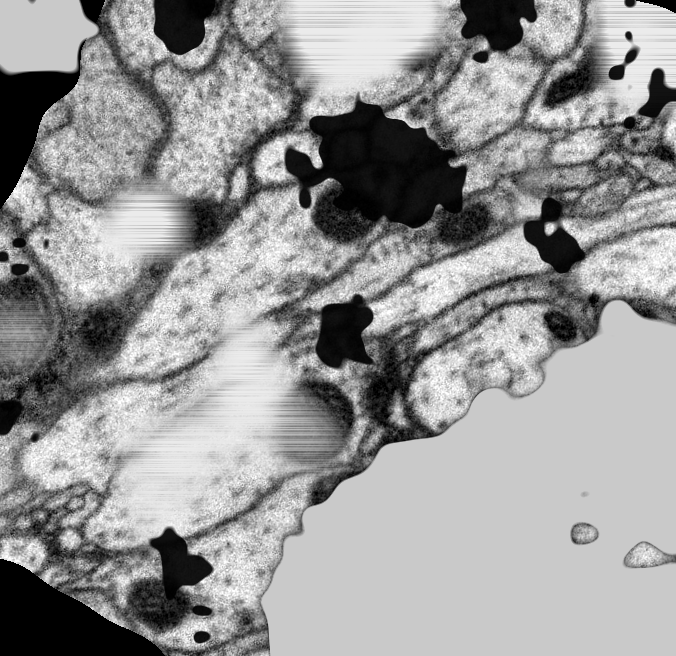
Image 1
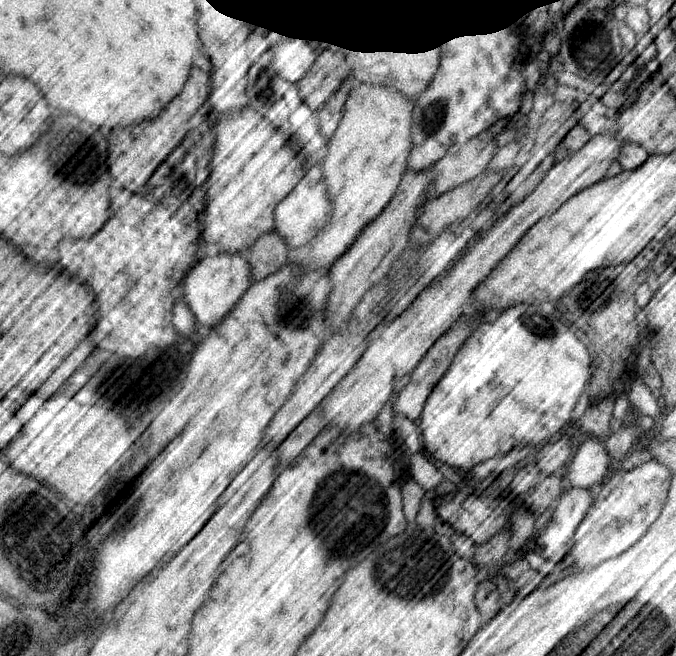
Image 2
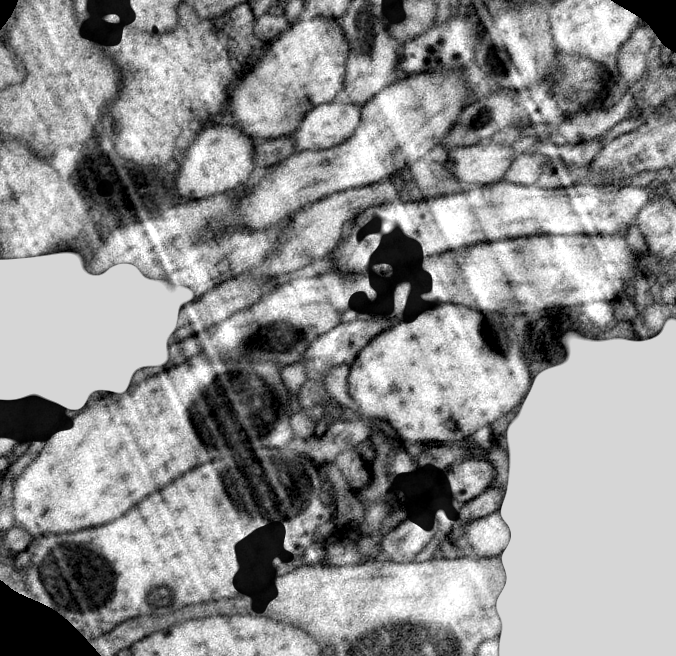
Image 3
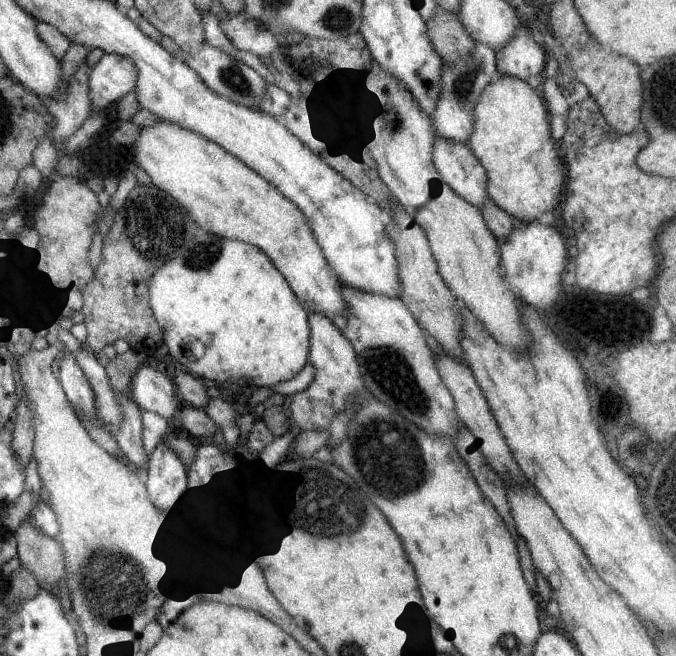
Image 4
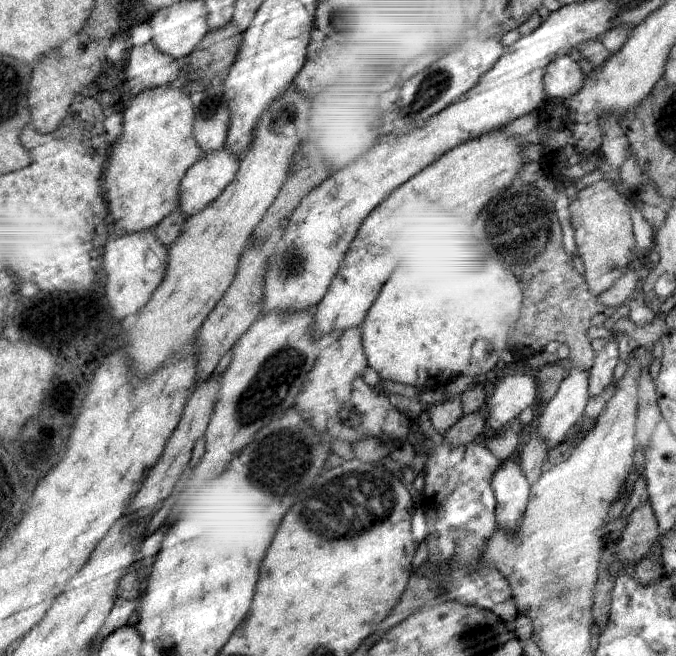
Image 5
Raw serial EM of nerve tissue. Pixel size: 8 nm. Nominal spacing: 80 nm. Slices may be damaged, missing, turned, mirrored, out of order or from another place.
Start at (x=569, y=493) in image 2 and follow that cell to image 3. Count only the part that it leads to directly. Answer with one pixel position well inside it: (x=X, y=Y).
(x=403, y=544)

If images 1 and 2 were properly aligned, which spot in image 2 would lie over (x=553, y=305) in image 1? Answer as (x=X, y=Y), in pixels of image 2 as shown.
(x=523, y=305)

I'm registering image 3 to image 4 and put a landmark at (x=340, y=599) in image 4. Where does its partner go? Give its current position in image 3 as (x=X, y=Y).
(x=193, y=557)

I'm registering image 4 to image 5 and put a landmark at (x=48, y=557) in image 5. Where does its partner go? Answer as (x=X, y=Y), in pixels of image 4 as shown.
(x=627, y=557)

